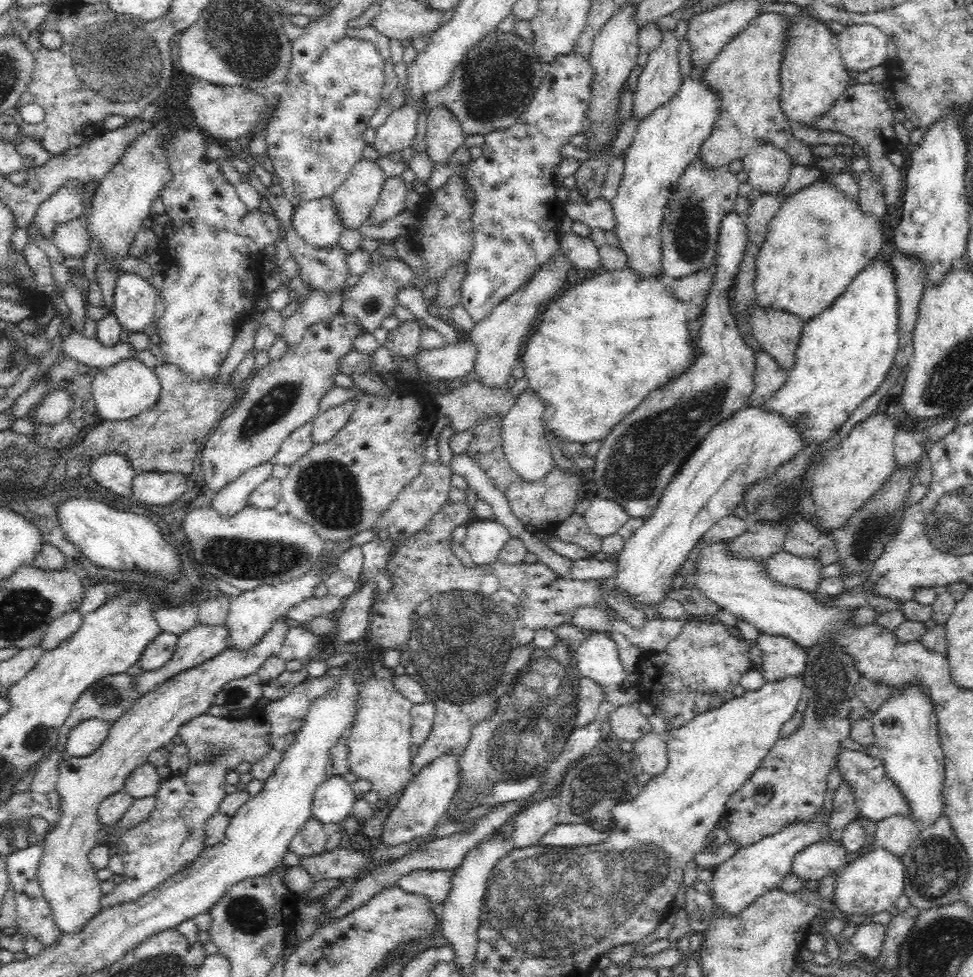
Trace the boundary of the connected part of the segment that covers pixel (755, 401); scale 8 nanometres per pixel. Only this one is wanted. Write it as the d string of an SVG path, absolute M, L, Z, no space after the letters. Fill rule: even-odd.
M762 348L754 351L756 364L754 390L747 402L747 407L762 407L762 404L776 394L776 390L780 388L787 379L787 373L784 368Z

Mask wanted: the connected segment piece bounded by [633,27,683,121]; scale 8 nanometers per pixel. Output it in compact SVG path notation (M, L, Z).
M662 27L661 32L663 32L661 44L649 54L648 64L642 70L642 74L638 80L638 88L633 95L633 114L634 117L641 121L659 109L660 106L667 105L679 93L683 82L682 75L680 74L678 54L680 41L674 35L675 29L671 30L667 27Z

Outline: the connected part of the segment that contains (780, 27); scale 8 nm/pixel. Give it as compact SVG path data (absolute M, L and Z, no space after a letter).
M761 12L750 21L739 34L736 34L729 44L726 44L721 52L706 67L705 76L702 80L706 88L716 93L721 99L720 110L712 132L704 139L700 148L700 158L710 169L721 169L730 162L745 157L759 145L772 145L782 149L794 160L794 165L803 164L811 166L815 159L810 157L811 148L807 145L798 144L792 137L793 124L780 107L782 78L780 77L781 63L784 60L786 46L786 32L789 31L789 18L779 12Z

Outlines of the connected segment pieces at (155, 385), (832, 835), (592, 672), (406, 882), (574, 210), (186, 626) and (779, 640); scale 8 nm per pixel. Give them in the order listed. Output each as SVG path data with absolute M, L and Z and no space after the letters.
M132 358L100 369L92 379L92 399L102 422L125 421L154 406L160 398L160 381L153 368Z
M842 778L834 790L833 811L829 820L830 832L827 840L840 840L846 825L860 818L855 798L853 788Z
M608 631L591 632L582 643L578 648L577 669L579 676L590 678L608 689L618 688L627 677L616 641Z
M412 869L396 880L396 885L408 894L419 894L432 902L443 904L450 890L452 874L453 871Z
M604 197L596 198L590 203L576 203L565 201L564 214L568 214L575 222L583 222L590 229L600 228L604 232L615 231L616 219L612 203Z
M186 603L161 607L153 615L163 631L180 636L197 624L198 611L198 604Z
M758 632L755 640L764 660L763 680L765 682L782 681L786 677L798 677L806 669L806 649L788 637L777 637Z

